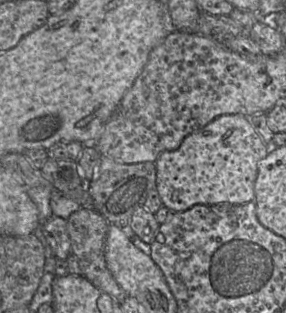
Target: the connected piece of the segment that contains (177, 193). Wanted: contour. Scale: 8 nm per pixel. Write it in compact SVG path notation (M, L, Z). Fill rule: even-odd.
M221 115L201 130L186 136L176 150L163 151L158 155L155 161L156 190L163 206L173 212L183 212L195 205L245 204L254 201L258 165L268 153L268 146L252 126L249 117Z

